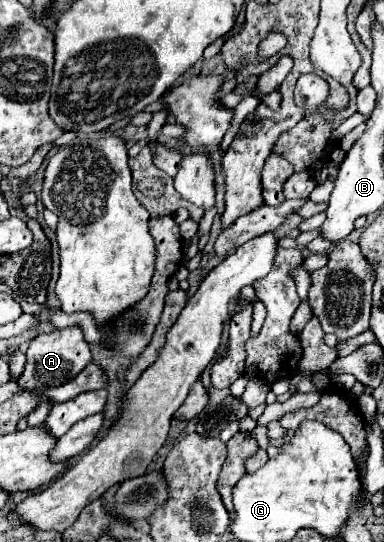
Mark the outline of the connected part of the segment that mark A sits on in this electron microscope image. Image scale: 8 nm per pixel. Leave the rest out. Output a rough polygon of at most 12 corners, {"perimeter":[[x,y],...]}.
{"perimeter":[[82,328],[38,334],[18,384],[66,384],[92,362]]}

